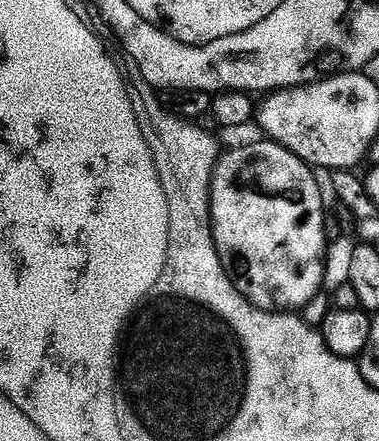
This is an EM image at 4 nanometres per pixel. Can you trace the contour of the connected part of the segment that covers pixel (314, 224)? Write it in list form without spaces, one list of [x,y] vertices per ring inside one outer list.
[[[263,141],[264,143],[252,143],[249,147],[236,147],[233,151],[228,151],[219,156],[216,161],[216,169],[212,172],[212,236],[216,238],[216,248],[220,254],[220,260],[222,265],[226,269],[228,276],[234,281],[234,285],[239,291],[247,297],[250,302],[256,307],[260,307],[263,311],[283,311],[285,313],[291,312],[293,309],[300,309],[296,307],[304,307],[316,294],[320,291],[320,286],[324,283],[324,249],[326,249],[326,242],[323,239],[323,225],[326,220],[326,214],[324,214],[324,199],[320,196],[320,187],[316,184],[316,179],[312,174],[314,174],[313,168],[309,164],[303,163],[294,153],[290,153],[286,148],[279,147],[276,143],[271,141]]]

